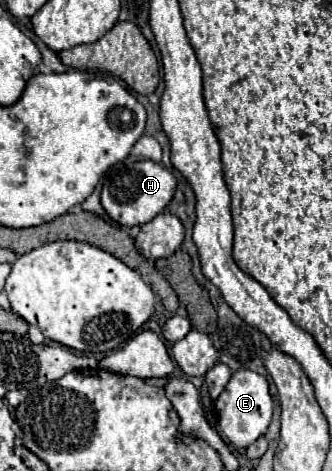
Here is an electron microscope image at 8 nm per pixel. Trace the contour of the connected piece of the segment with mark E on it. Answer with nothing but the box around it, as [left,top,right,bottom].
[216,369,274,447]

